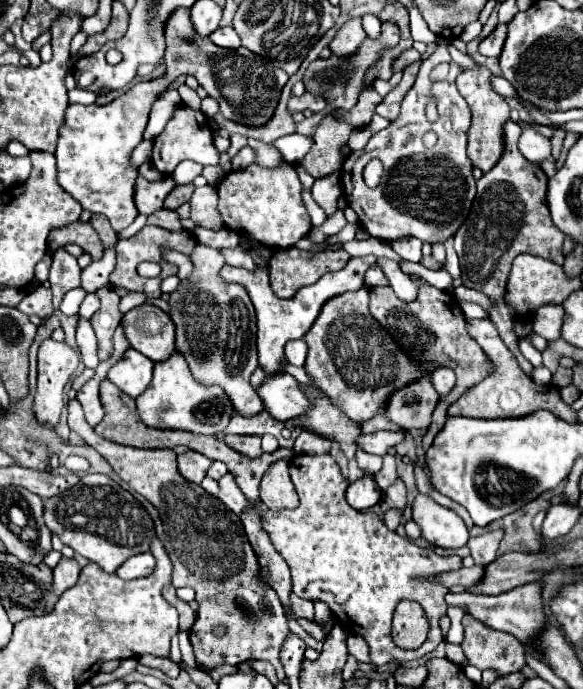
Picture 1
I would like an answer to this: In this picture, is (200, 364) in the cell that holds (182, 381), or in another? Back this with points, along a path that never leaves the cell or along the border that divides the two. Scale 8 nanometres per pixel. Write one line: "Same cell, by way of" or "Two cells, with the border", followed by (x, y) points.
Two cells, with the border (176, 352), (181, 353), (187, 360), (195, 381), (206, 384), (206, 386), (220, 387), (227, 394), (227, 397), (233, 404), (235, 413)

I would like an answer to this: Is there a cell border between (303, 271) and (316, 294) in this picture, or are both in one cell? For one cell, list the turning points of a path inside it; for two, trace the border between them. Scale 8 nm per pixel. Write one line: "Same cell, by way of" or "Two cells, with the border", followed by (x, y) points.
Two cells, with the border (269, 270), (270, 286), (273, 293), (277, 297), (288, 299), (294, 297), (299, 289), (315, 284), (324, 274), (344, 269), (350, 258)

